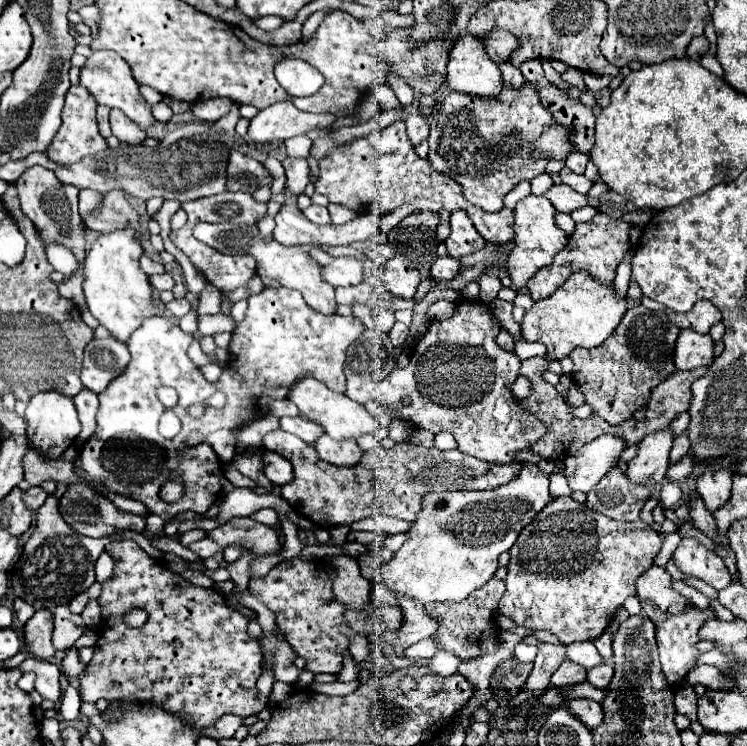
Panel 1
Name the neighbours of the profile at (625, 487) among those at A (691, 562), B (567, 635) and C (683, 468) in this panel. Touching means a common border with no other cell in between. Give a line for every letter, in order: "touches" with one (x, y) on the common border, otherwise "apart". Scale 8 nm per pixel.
A: apart
B: touches (609, 517)
C: apart

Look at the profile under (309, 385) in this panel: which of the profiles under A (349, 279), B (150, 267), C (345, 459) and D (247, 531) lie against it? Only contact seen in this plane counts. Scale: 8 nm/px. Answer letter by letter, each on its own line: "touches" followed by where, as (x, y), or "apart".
A: apart
B: apart
C: touches (347, 438)
D: apart

